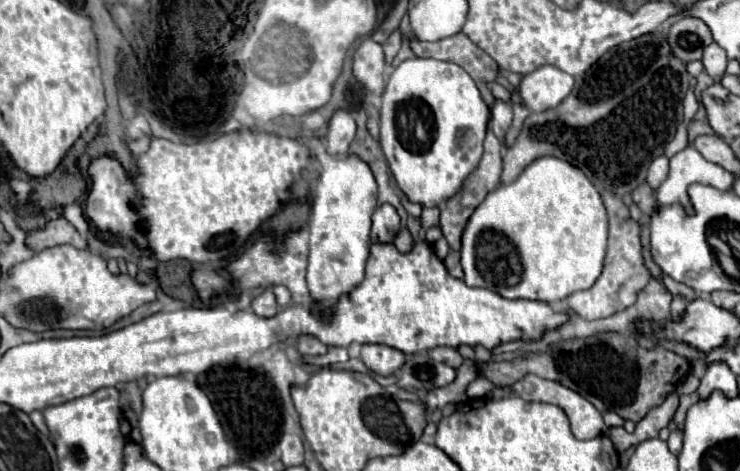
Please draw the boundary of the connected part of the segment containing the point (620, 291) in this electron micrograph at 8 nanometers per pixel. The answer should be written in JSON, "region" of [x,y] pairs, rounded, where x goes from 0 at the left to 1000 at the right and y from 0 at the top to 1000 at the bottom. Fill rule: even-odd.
{"region":[[[815,408],[815,429],[823,450],[823,522],[818,544],[818,565],[807,599],[796,616],[777,620],[766,633],[766,645],[772,658],[777,658],[791,679],[807,679],[820,675],[831,662],[839,662],[858,645],[861,624],[874,607],[874,599],[882,590],[877,569],[869,556],[866,539],[866,480],[850,459],[850,442],[842,433],[839,416],[831,416],[828,408]]]}

